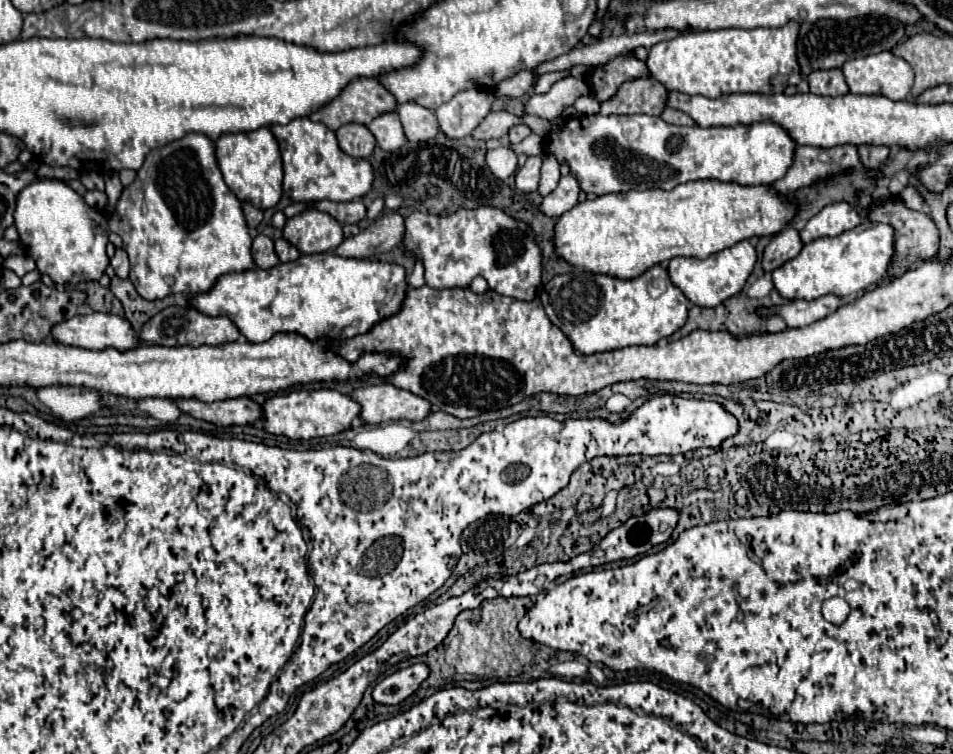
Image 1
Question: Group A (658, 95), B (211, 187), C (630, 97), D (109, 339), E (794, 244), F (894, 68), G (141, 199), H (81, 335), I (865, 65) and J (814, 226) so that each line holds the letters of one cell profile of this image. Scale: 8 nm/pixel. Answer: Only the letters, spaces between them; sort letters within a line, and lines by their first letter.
A C
B G
D H
E
F I
J

